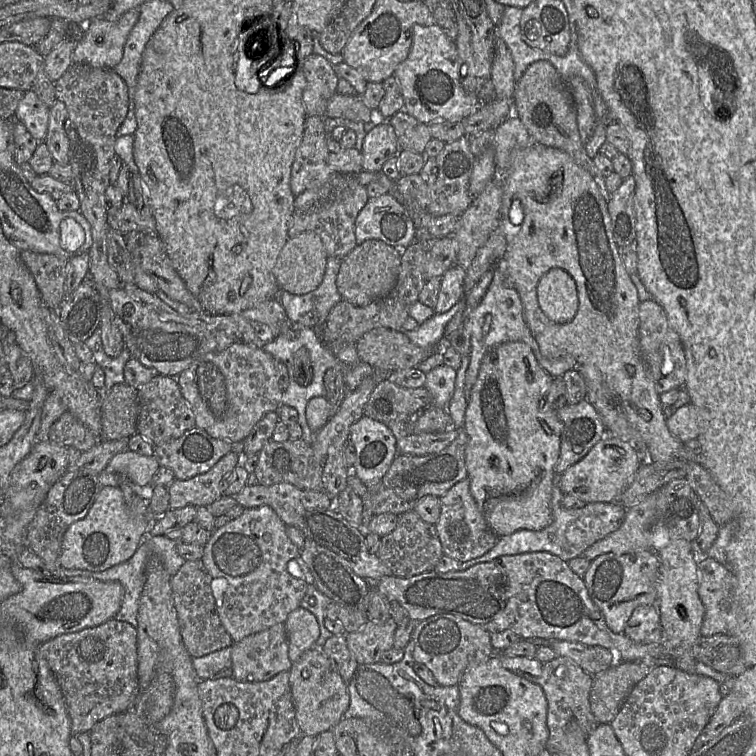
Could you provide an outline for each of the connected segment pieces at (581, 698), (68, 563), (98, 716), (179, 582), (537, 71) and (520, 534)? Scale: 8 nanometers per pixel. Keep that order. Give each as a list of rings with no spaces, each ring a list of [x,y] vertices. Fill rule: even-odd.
[[[496,652],[502,665],[514,674],[539,685],[548,702],[547,727],[549,738],[546,750],[550,754],[560,750],[560,742],[565,733],[565,728],[571,720],[576,720],[583,731],[590,735],[598,723],[590,708],[590,691],[593,685],[593,676],[583,671],[572,660],[557,656],[551,661],[540,661],[536,658],[508,657],[501,652]]]
[[[103,486],[87,515],[66,530],[62,539],[61,567],[97,572],[127,561],[149,535],[150,526],[158,517],[150,510],[148,498],[139,495],[135,504],[127,507],[119,487]]]
[[[113,618],[98,626],[56,636],[39,644],[38,648],[63,692],[73,736],[90,732],[97,722],[108,716],[128,711],[141,692],[138,682],[137,629],[126,621]]]
[[[201,560],[186,561],[171,579],[181,637],[192,658],[231,647],[234,643],[220,619],[211,583],[212,577]]]
[[[539,60],[526,69],[516,82],[513,95],[513,114],[524,124],[532,142],[553,147],[569,154],[572,159],[598,181],[606,201],[609,194],[604,189],[604,179],[587,155],[577,125],[576,106],[570,90],[559,76],[555,67],[546,60]]]
[[[555,473],[552,487],[553,521],[546,528],[538,531],[518,530],[510,535],[499,537],[495,546],[486,554],[464,562],[461,570],[484,562],[489,562],[504,555],[517,555],[530,552],[548,552],[565,562],[583,554],[590,546],[616,531],[624,520],[626,510],[619,502],[587,503],[582,508],[567,509],[561,505],[564,493],[560,488],[561,474]]]

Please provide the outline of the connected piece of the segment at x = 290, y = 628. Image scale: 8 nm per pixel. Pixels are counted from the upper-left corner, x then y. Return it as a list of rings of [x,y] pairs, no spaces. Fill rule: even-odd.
[[[298,607],[292,611],[285,622],[289,645],[289,658],[295,663],[307,650],[315,647],[320,628],[314,614]]]

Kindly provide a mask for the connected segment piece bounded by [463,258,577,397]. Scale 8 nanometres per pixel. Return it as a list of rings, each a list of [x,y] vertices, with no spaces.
[[[504,258],[495,266],[492,281],[484,297],[463,321],[466,330],[470,333],[471,339],[470,363],[466,372],[464,386],[467,397],[471,395],[482,358],[490,348],[502,343],[523,342],[528,345],[532,349],[540,366],[553,378],[561,378],[565,372],[577,367],[576,361],[572,357],[549,359],[541,354],[539,345],[524,320],[523,305],[520,296],[507,282],[504,274]]]

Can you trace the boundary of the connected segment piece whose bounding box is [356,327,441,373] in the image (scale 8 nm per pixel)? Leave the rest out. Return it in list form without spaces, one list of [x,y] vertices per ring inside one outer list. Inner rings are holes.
[[[385,327],[375,328],[365,333],[356,343],[360,361],[369,364],[375,371],[391,373],[396,370],[410,369],[418,365],[441,348],[423,349],[413,344],[407,335]]]

